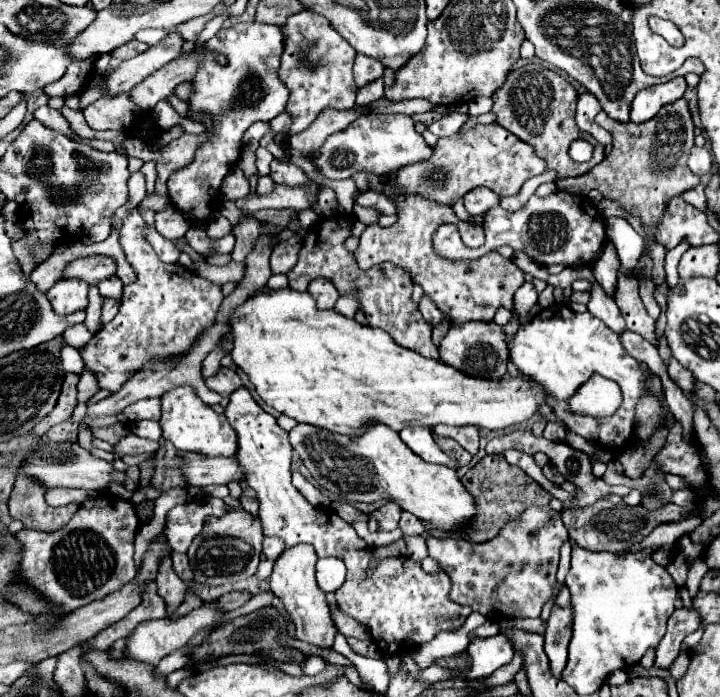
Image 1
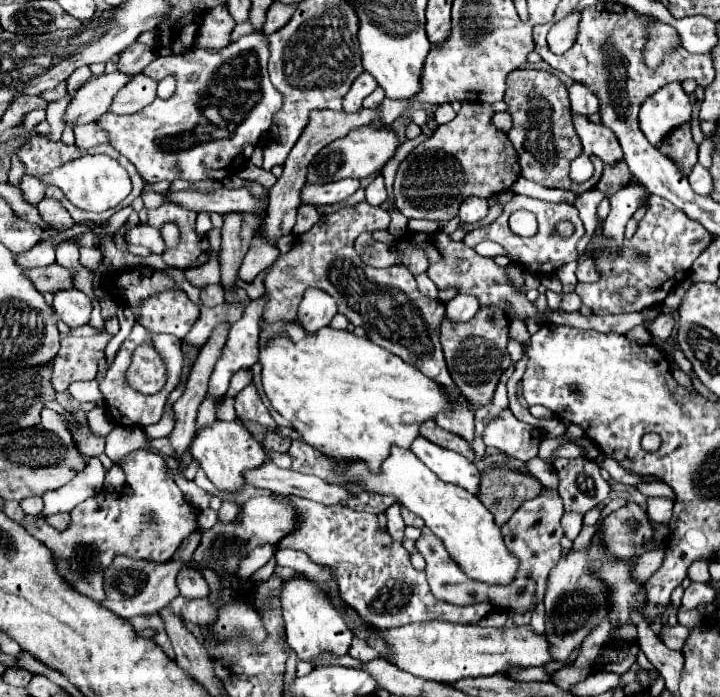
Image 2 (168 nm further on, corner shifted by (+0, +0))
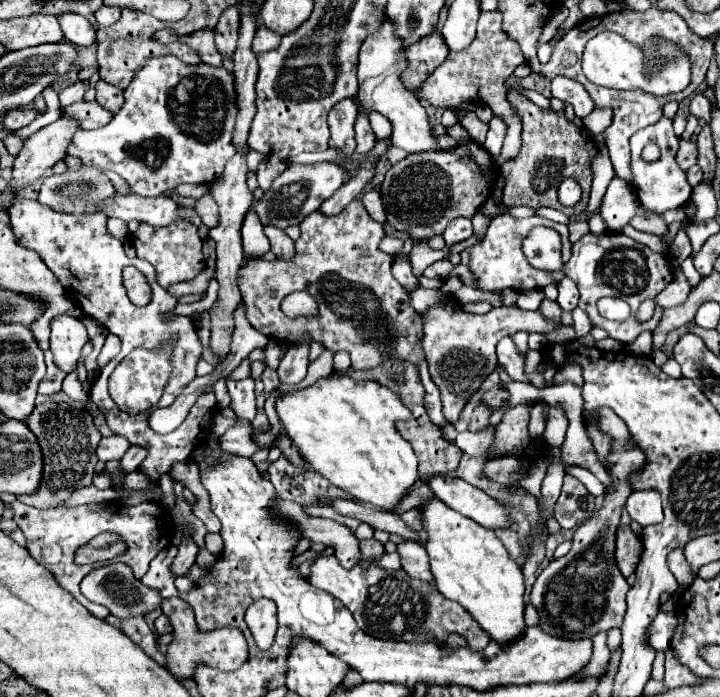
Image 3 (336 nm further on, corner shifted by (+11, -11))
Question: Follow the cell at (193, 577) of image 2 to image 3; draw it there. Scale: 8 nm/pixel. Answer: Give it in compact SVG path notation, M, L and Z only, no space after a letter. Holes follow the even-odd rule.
M171 596L171 598L163 600L161 610L163 610L163 614L169 616L169 620L173 624L175 640L169 644L169 650L167 650L167 668L177 678L193 676L193 666L197 662L209 664L213 668L223 668L223 670L235 670L235 668L241 668L245 664L245 660L247 660L247 642L237 628L223 627L211 632L199 632L197 624L195 624L193 608L179 596Z

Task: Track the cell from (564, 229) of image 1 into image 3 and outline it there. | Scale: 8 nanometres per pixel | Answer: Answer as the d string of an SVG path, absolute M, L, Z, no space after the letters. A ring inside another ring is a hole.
M499 214L491 220L489 224L489 230L485 234L485 238L463 250L461 252L461 262L465 266L471 268L471 272L475 272L477 280L479 280L479 290L495 290L495 288L511 288L511 290L517 290L517 292L523 292L523 290L533 290L533 288L543 288L547 284L553 284L553 282L559 282L565 274L563 272L545 272L545 270L537 270L533 268L525 254L523 254L523 248L521 248L521 240L529 234L531 228L535 226L549 226L553 230L557 230L561 236L562 241L562 260L569 260L571 256L571 242L569 242L569 232L567 232L567 226L565 224L559 224L559 222L553 222L553 220L547 220L547 218L539 218L539 216L529 216L529 218L511 218L509 214Z

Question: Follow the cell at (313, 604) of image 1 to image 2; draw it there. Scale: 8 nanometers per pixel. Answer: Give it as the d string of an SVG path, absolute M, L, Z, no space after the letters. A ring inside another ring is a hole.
M296 573L282 585L282 611L286 621L286 641L300 661L310 663L314 669L320 667L324 655L342 657L350 651L354 635L338 615L338 611L324 599L322 591L316 589L302 573Z

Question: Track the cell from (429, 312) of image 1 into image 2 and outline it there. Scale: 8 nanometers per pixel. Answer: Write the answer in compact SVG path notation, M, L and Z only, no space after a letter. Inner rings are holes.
M426 273L416 275L416 281L418 281L420 293L424 293L426 297L432 297L432 299L438 299L438 289L436 289L436 285L432 283L432 279Z

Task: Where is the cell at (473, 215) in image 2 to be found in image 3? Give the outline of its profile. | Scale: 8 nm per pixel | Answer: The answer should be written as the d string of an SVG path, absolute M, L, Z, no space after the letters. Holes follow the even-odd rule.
M459 216L459 218L453 218L445 232L443 232L443 238L445 242L451 246L451 244L457 244L457 242L463 242L467 240L469 236L473 234L473 226L471 226L471 220L465 218L465 216Z

